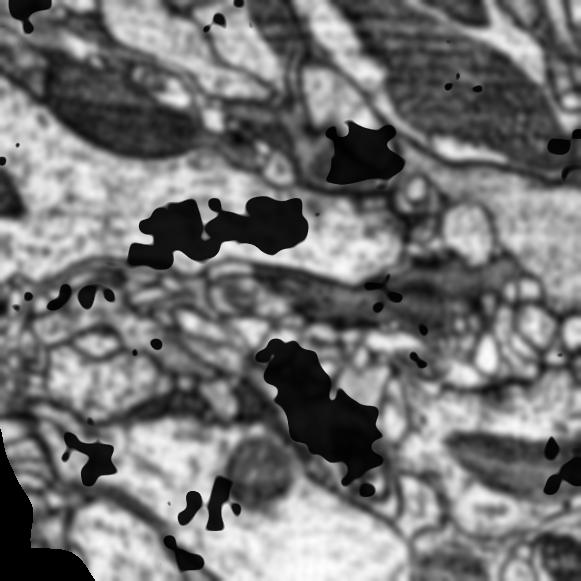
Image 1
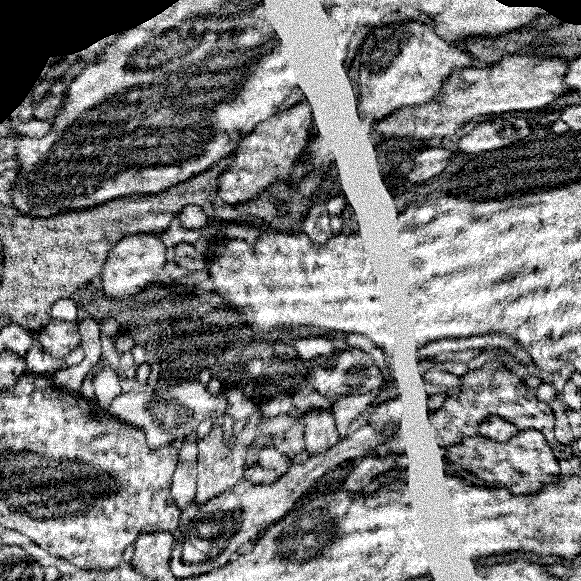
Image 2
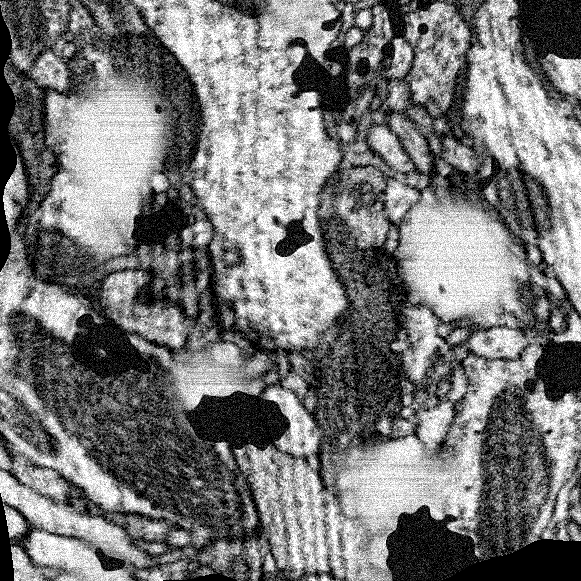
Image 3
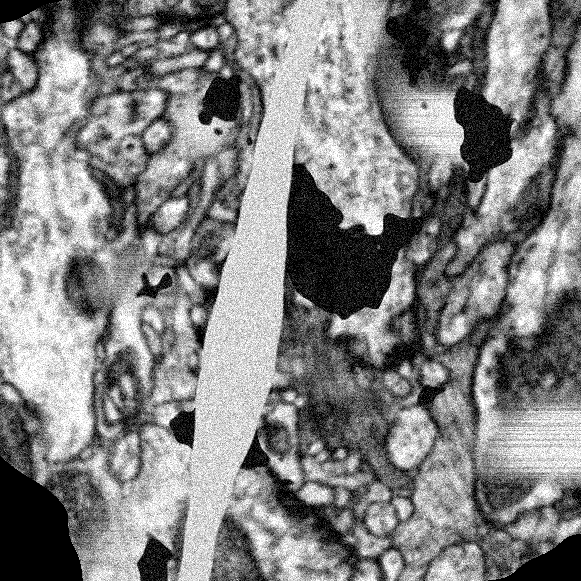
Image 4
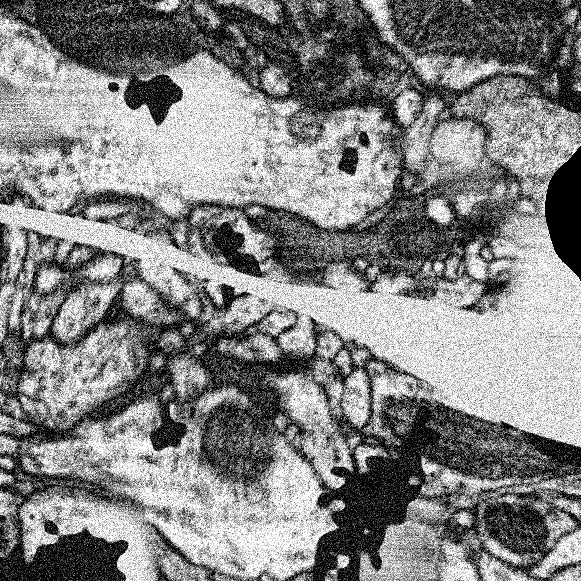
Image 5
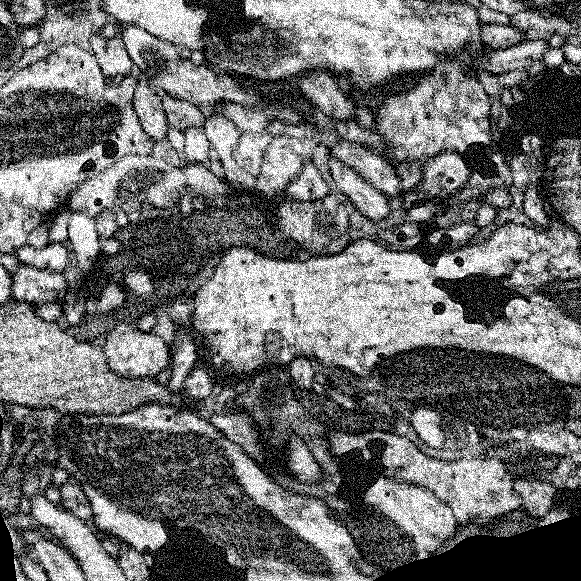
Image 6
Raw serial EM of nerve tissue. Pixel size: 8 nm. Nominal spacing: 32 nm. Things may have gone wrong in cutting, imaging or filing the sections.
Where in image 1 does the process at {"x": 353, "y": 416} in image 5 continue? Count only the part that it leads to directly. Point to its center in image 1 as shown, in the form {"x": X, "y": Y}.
{"x": 393, "y": 420}

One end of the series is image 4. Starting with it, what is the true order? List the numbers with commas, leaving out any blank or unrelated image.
4, 2, 1, 3, 6, 5

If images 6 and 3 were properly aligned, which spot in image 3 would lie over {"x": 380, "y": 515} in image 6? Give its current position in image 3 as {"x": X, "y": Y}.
{"x": 77, "y": 248}

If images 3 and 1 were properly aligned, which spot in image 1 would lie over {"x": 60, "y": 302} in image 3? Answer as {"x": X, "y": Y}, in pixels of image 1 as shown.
{"x": 317, "y": 26}

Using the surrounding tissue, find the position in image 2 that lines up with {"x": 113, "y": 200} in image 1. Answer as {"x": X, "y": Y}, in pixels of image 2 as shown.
{"x": 522, "y": 250}

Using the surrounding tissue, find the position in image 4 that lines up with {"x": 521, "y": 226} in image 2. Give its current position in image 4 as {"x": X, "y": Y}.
{"x": 355, "y": 115}

